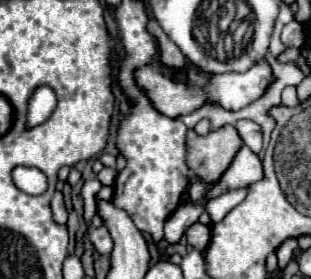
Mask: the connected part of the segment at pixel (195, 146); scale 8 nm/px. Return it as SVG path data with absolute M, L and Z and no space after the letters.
M232 125L220 127L218 131L210 131L208 135L198 135L194 129L188 129L188 133L186 133L186 163L194 171L194 175L200 177L204 183L214 183L228 169L236 151L240 149L240 145L242 145L242 139Z

